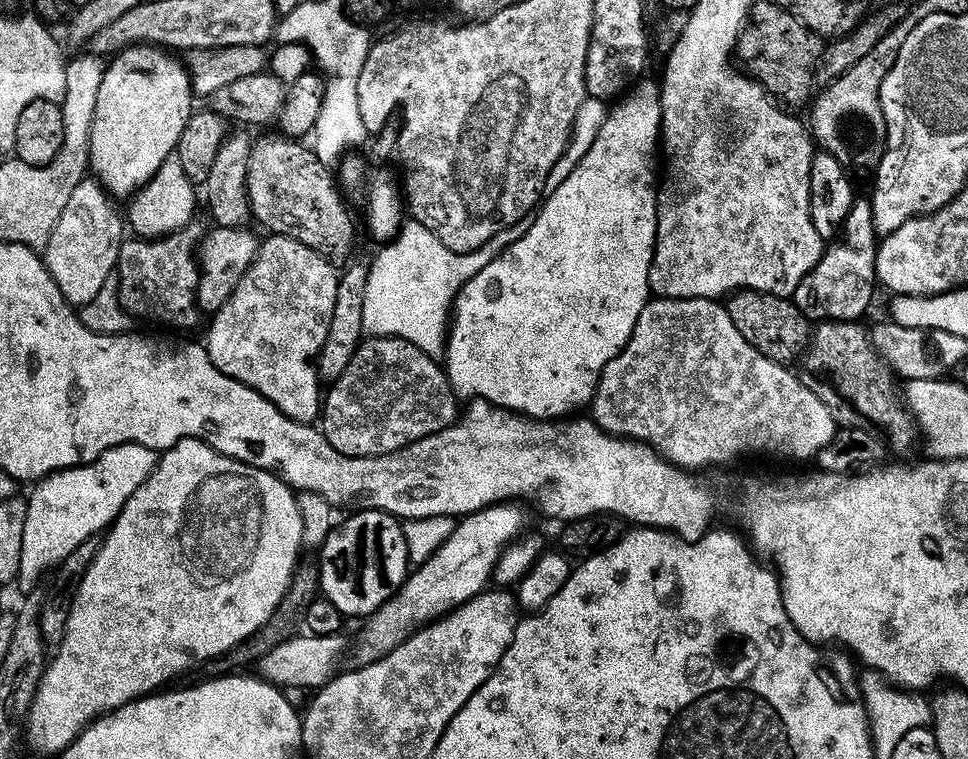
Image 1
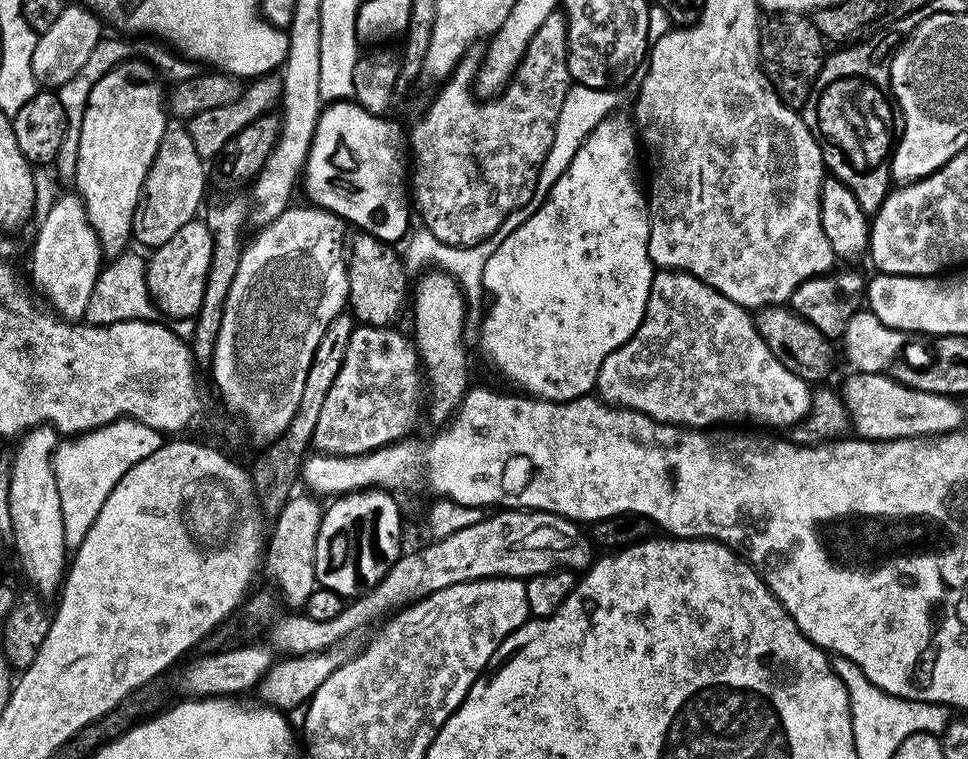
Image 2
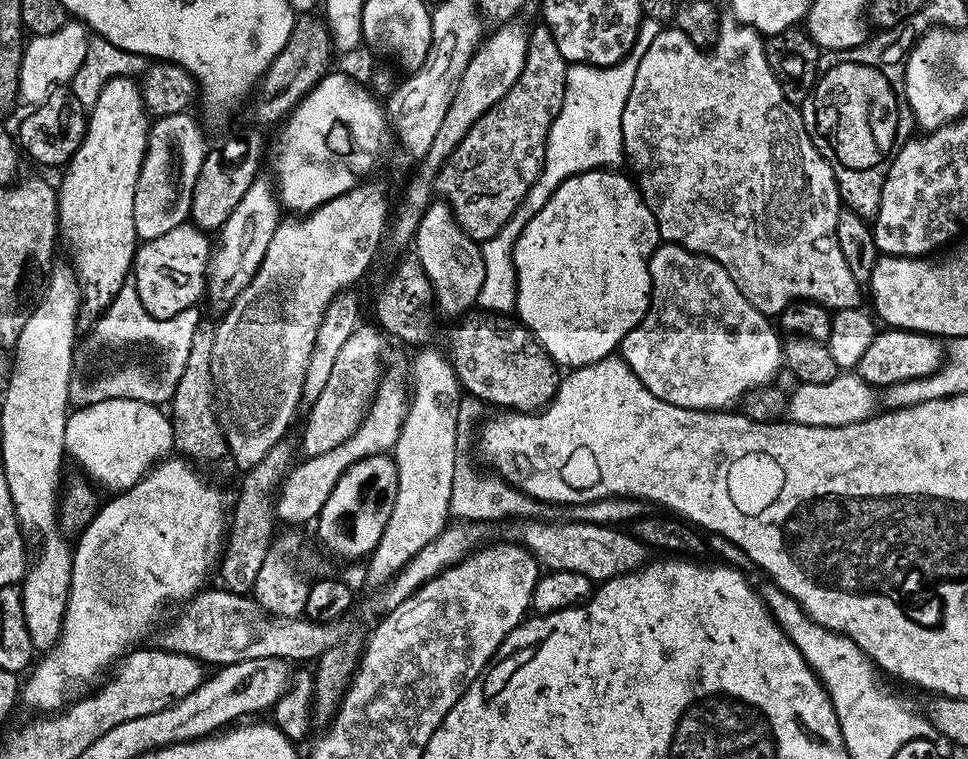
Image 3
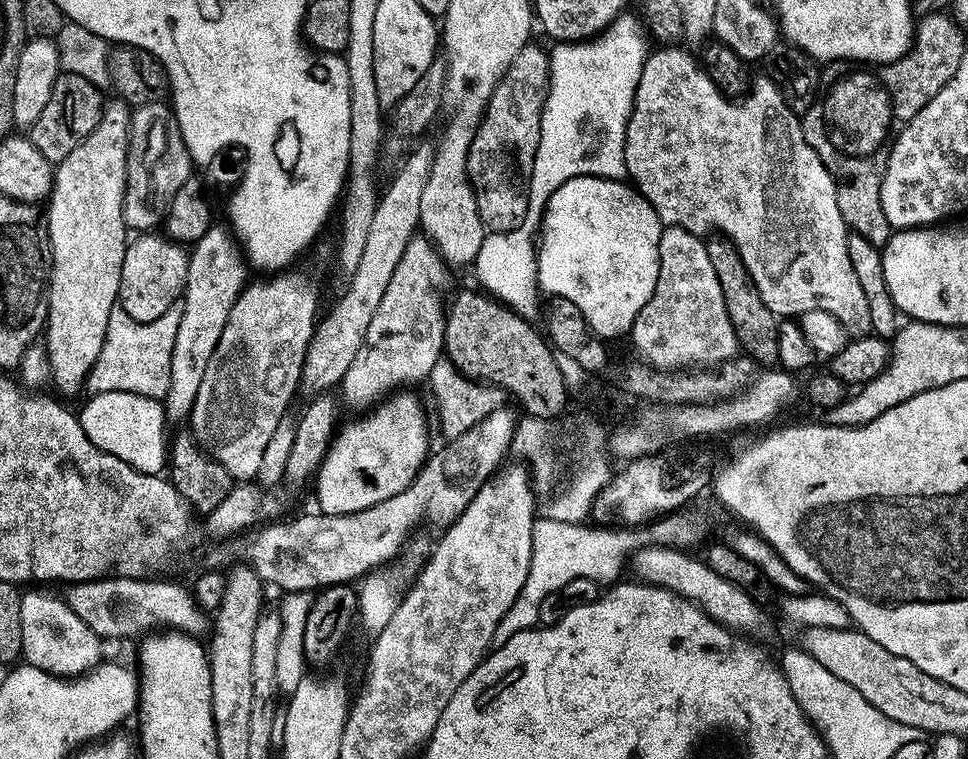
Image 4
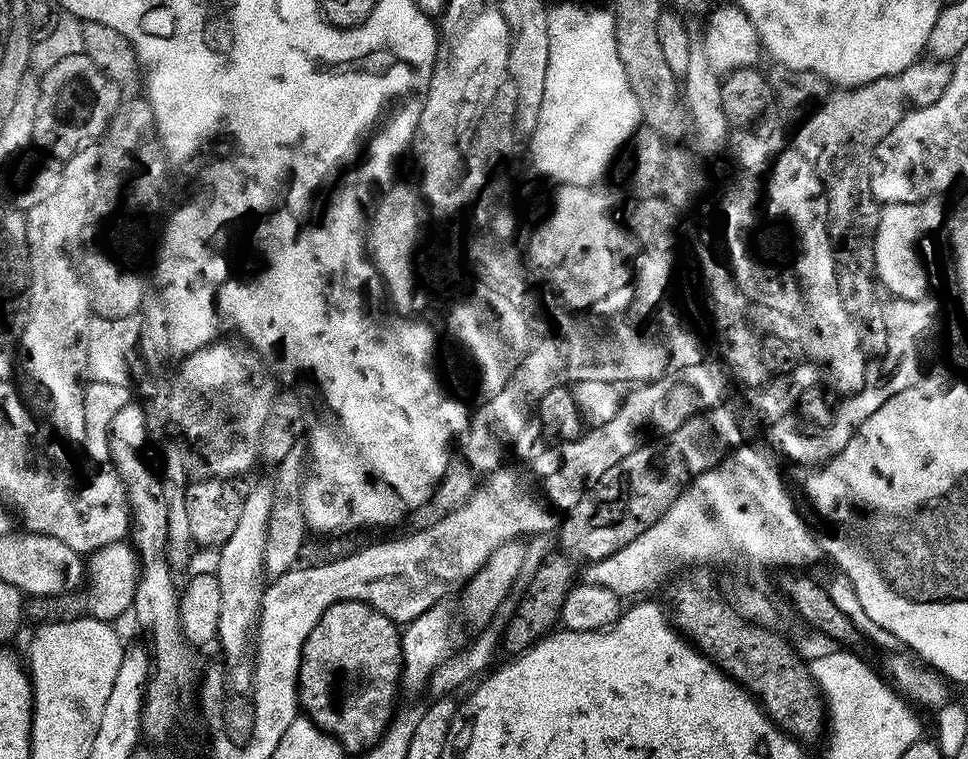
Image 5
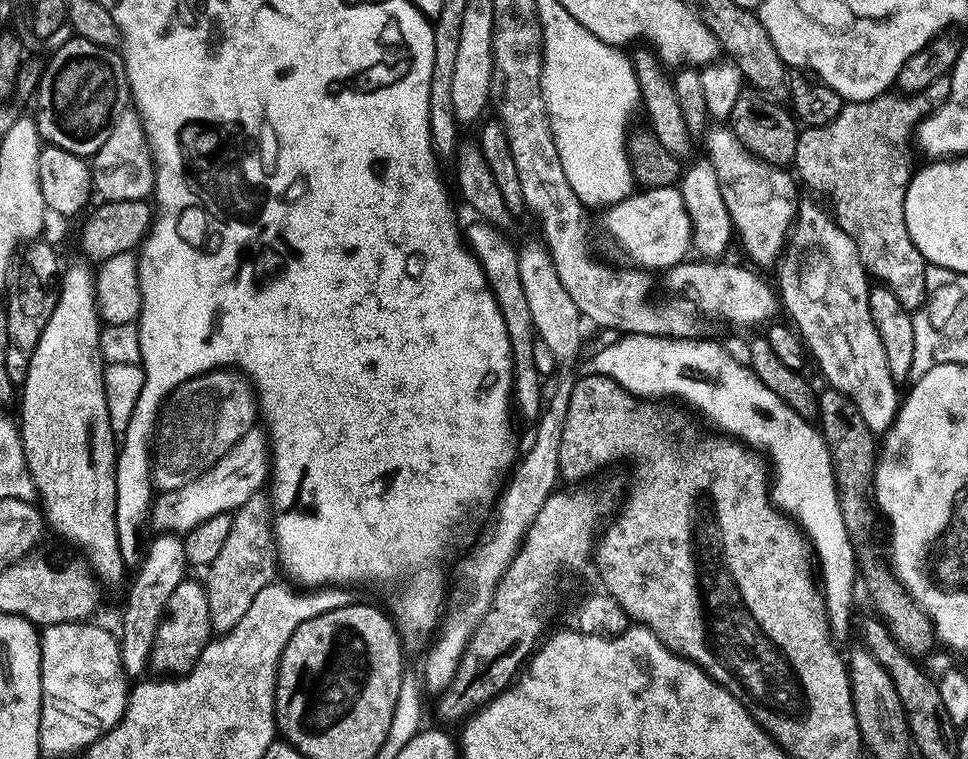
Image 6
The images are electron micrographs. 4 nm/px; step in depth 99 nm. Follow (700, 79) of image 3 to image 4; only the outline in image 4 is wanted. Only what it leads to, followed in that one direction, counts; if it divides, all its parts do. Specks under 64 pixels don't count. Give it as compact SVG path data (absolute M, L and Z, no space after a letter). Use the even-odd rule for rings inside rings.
M660 46L649 51L648 59L642 66L642 78L638 82L638 90L634 94L634 106L626 126L626 138L624 139L624 161L628 171L627 179L634 185L636 191L648 199L650 206L658 214L661 225L669 228L683 228L684 231L692 233L693 237L704 238L712 233L719 233L721 237L727 237L741 256L746 270L762 302L769 306L777 306L785 300L788 304L800 304L799 311L826 311L833 315L841 324L847 335L852 338L867 336L872 332L870 326L870 306L866 302L866 294L854 275L854 265L850 263L848 253L849 229L844 225L842 214L838 211L838 194L836 193L836 180L826 170L822 158L811 146L804 141L806 131L801 117L790 110L790 106L782 98L780 88L774 81L769 80L767 75L760 74L760 77L753 79L750 84L750 91L739 97L729 98L721 92L703 67L691 56L691 51L683 52L680 46Z

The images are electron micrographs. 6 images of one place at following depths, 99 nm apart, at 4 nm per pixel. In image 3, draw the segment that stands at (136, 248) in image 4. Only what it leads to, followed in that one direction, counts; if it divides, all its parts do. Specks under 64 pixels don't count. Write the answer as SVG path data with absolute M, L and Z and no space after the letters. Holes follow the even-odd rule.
M185 222L137 247L130 277L136 282L142 306L154 318L171 319L188 307L197 307L201 303L199 300L205 299L208 261L213 250L208 240L209 233L196 227L195 223Z

